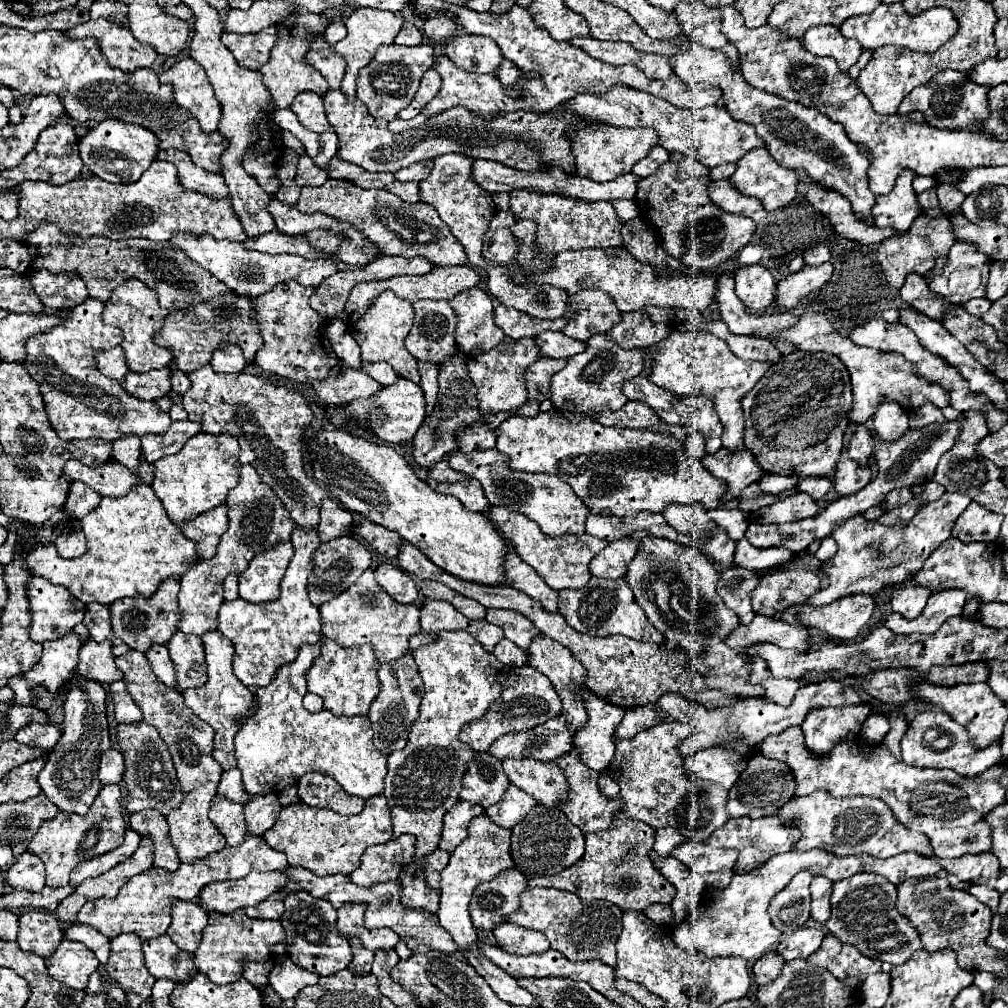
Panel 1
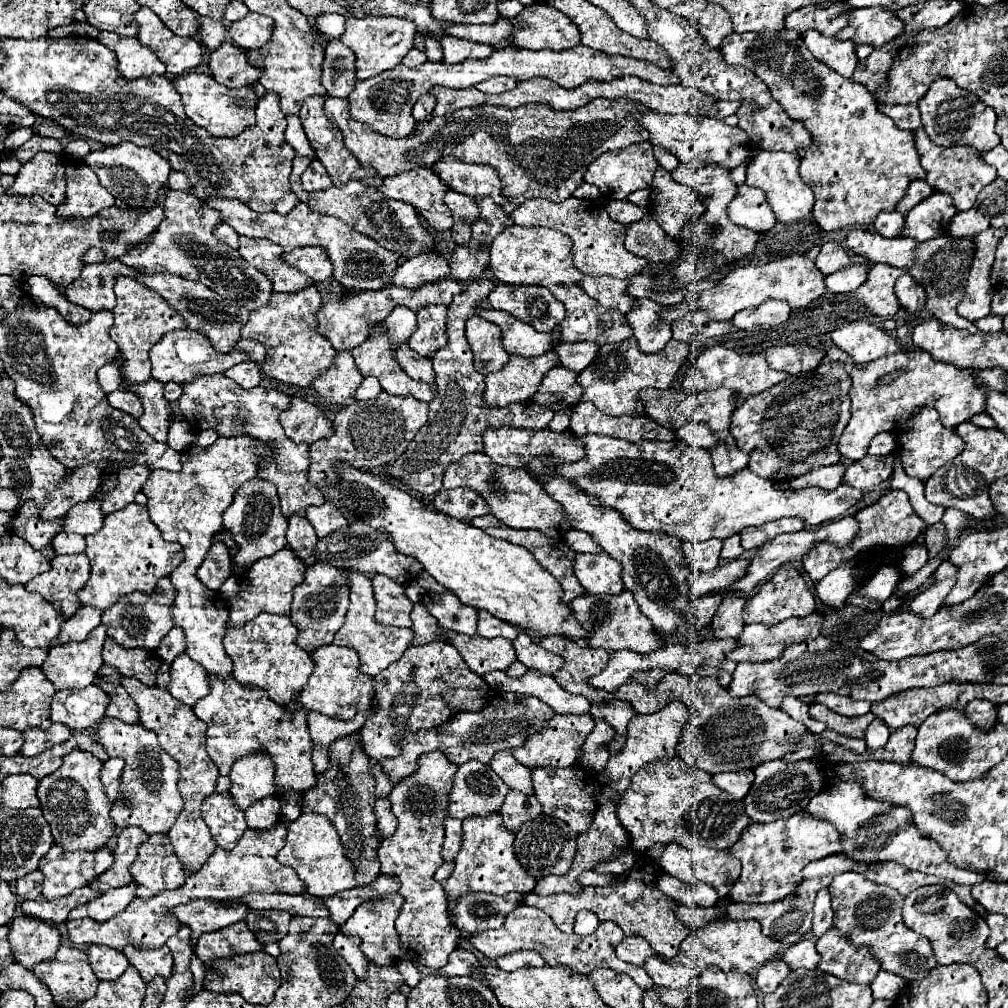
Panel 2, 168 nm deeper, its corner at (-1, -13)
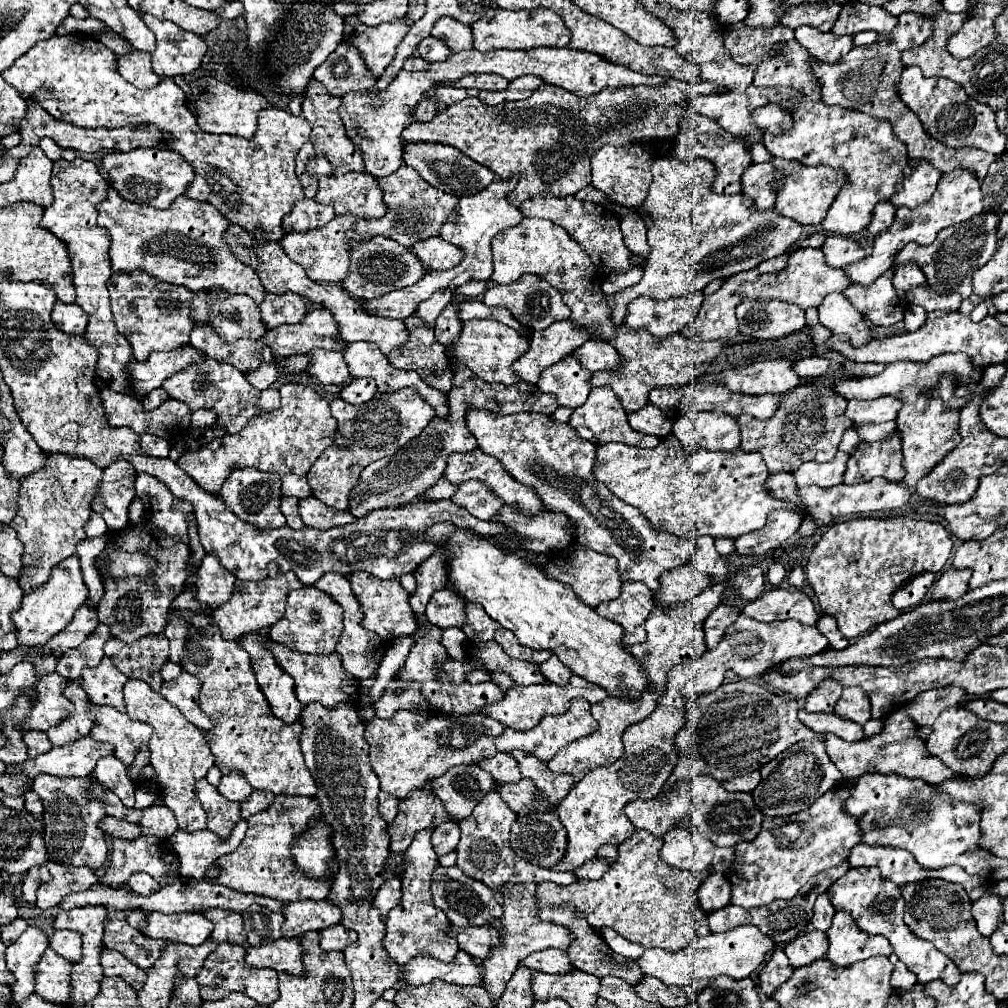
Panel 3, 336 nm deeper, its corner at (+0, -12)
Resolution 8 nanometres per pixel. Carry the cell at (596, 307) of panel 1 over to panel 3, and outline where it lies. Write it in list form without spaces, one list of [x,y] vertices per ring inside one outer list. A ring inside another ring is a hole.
[[[526,219],[518,225],[498,233],[492,241],[492,259],[494,259],[494,283],[512,283],[520,279],[524,273],[534,273],[542,279],[546,279],[552,287],[556,287],[564,303],[570,307],[572,315],[570,319],[578,327],[596,327],[596,333],[602,335],[602,339],[614,337],[616,327],[610,325],[610,307],[606,305],[604,293],[600,289],[600,273],[598,267],[590,261],[582,245],[578,245],[562,227],[554,225],[546,219]]]

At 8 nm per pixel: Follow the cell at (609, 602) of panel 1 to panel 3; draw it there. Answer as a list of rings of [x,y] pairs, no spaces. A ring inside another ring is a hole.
[[[626,581],[622,585],[620,597],[608,603],[602,603],[596,607],[596,613],[600,617],[606,617],[610,621],[616,621],[624,627],[624,637],[622,643],[626,647],[634,643],[646,641],[646,631],[644,631],[644,621],[652,613],[656,601],[652,597],[652,591],[634,581]]]

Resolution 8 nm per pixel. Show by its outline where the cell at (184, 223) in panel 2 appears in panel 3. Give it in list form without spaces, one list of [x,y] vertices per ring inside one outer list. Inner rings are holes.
[[[108,187],[108,197],[98,203],[98,225],[110,233],[110,263],[112,271],[130,273],[142,269],[166,283],[186,285],[190,291],[230,289],[230,293],[244,293],[260,303],[266,289],[260,285],[252,267],[240,263],[224,245],[222,233],[230,225],[210,203],[194,201],[180,195],[170,209],[154,209],[150,205],[132,203]]]

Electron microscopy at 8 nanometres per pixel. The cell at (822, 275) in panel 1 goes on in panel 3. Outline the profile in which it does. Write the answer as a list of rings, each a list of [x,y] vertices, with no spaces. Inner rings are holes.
[[[954,169],[952,173],[942,175],[936,193],[930,197],[930,201],[926,201],[926,205],[918,205],[918,209],[900,207],[896,211],[896,217],[894,217],[894,223],[890,225],[890,229],[884,229],[882,233],[876,235],[872,255],[862,259],[860,263],[848,265],[846,273],[854,283],[870,285],[884,271],[892,269],[894,253],[898,253],[898,249],[902,249],[906,243],[916,241],[918,245],[930,245],[944,227],[950,227],[950,225],[962,223],[966,219],[972,219],[974,215],[980,215],[982,211],[984,211],[984,207],[982,207],[980,181],[974,179],[974,173],[970,173],[968,169]]]

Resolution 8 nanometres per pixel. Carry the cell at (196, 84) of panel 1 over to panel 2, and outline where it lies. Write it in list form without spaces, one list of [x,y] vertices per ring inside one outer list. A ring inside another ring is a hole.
[[[185,72],[177,78],[173,78],[173,86],[175,90],[181,94],[181,100],[183,100],[183,106],[185,106],[185,114],[197,122],[197,126],[203,126],[211,136],[219,138],[219,136],[225,136],[225,138],[233,138],[233,136],[239,136],[241,130],[249,128],[255,124],[255,108],[253,106],[243,106],[239,108],[233,100],[245,100],[245,102],[255,102],[251,100],[253,98],[253,88],[239,88],[239,90],[231,90],[227,86],[221,86],[217,84],[211,76],[207,74],[199,74],[199,72]]]

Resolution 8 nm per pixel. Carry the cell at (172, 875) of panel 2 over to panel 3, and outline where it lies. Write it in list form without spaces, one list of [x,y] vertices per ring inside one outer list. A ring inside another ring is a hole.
[[[134,873],[130,875],[130,879],[126,881],[126,885],[138,893],[138,895],[150,895],[150,893],[156,893],[160,889],[158,881],[152,879],[148,873]]]

